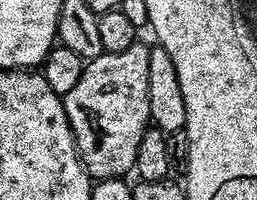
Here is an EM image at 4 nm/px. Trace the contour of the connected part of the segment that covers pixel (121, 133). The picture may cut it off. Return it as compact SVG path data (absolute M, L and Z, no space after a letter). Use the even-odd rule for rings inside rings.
M136 41L124 53L103 53L83 66L80 79L62 100L74 134L78 158L91 180L117 179L134 171L140 137L148 130L148 57L150 47Z

